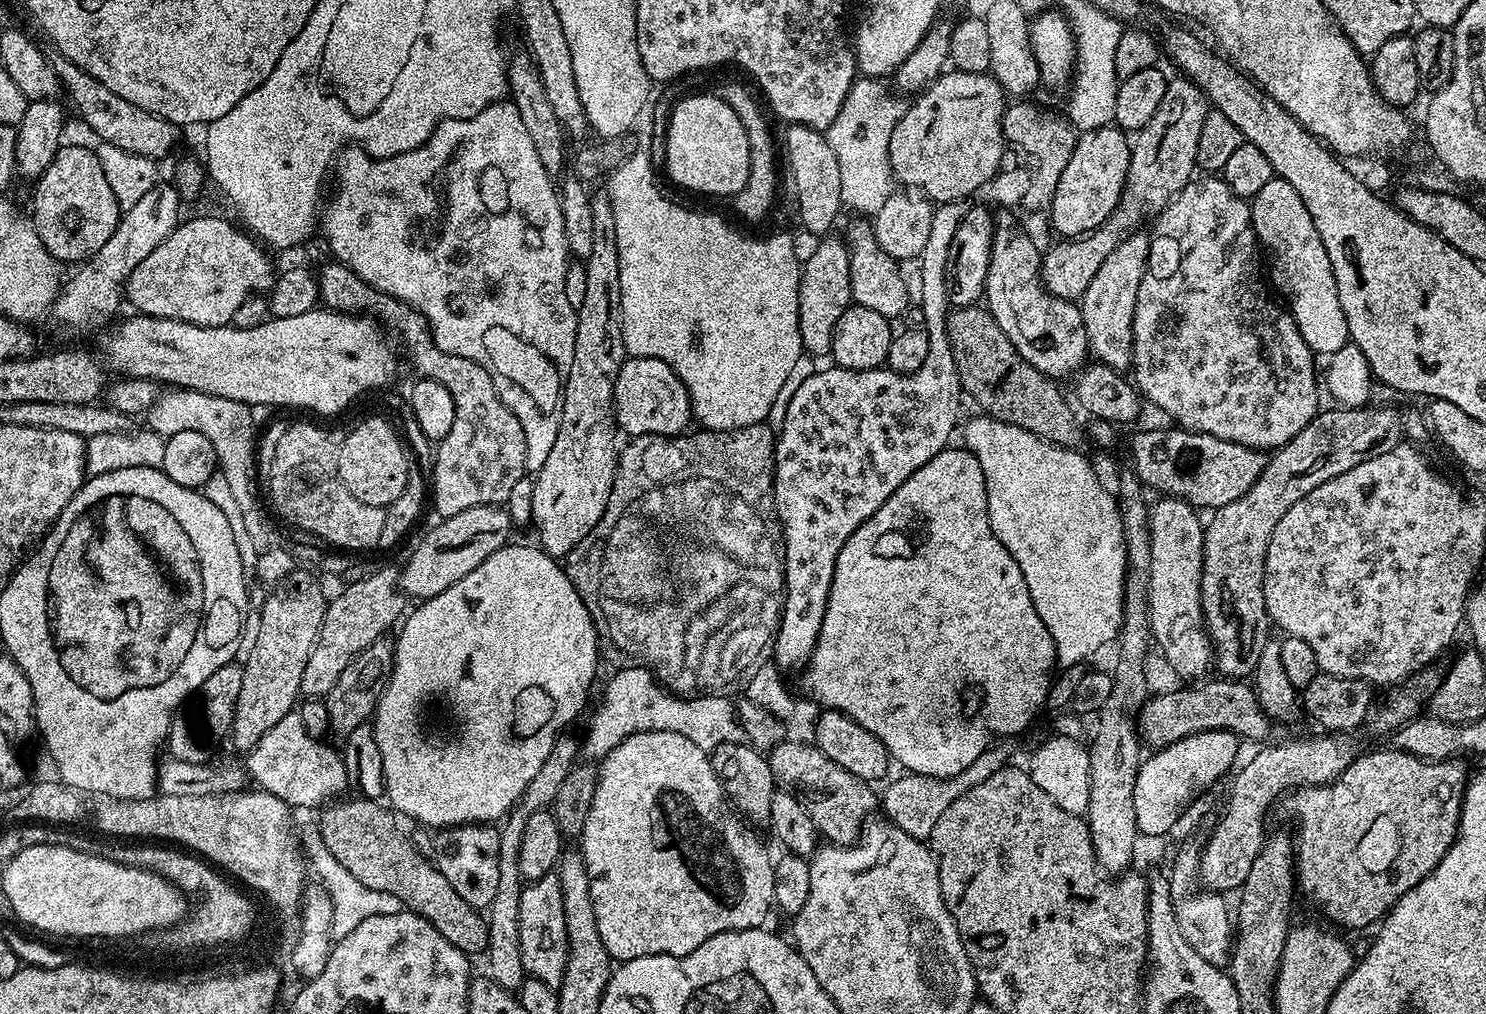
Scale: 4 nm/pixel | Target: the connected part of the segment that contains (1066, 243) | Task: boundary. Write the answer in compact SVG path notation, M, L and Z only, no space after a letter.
M1179 79L1167 81L1161 105L1131 141L1132 157L1124 183L1124 193L1120 195L1110 218L1087 236L1061 239L1061 244L1056 244L1049 252L1043 253L1040 281L1044 284L1044 289L1059 300L1079 301L1090 286L1094 274L1098 274L1098 266L1106 262L1107 255L1112 254L1126 237L1135 233L1139 229L1136 227L1147 216L1152 218L1159 214L1187 186L1188 181L1193 179L1195 172L1192 171L1197 171L1198 168L1198 134L1202 134L1202 122L1206 122L1210 105L1204 92L1194 81Z

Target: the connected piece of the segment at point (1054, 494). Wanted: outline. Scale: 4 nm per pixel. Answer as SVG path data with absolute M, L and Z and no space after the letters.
M987 414L972 416L968 421L963 421L964 440L969 452L976 453L978 462L982 466L982 474L986 482L986 498L988 499L988 521L993 534L1006 546L1006 550L1018 562L1018 570L1022 570L1022 578L1026 578L1026 586L1030 590L1030 598L1034 602L1034 610L1038 610L1038 618L1046 622L1046 630L1050 630L1050 638L1056 643L1056 664L1061 669L1072 667L1075 664L1084 664L1087 656L1092 656L1103 644L1112 644L1120 634L1123 626L1124 606L1124 580L1127 566L1126 546L1123 538L1123 519L1120 517L1120 508L1117 497L1107 492L1100 485L1092 464L1083 456L1083 451L1070 448L1059 448L1056 444L1050 444L1046 440L1039 440L1034 434L1022 430L1013 424L1004 424Z

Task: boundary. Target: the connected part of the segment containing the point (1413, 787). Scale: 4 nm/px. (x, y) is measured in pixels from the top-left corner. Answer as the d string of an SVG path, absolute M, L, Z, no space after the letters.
M1386 746L1386 748L1380 748L1377 752L1368 752L1365 756L1357 755L1353 759L1351 766L1344 771L1337 780L1332 781L1331 784L1321 784L1319 786L1304 786L1295 793L1296 796L1296 820L1300 823L1300 840L1298 836L1298 843L1294 848L1294 855L1296 858L1296 872L1298 875L1298 888L1301 893L1309 892L1312 895L1312 900L1316 904L1321 904L1324 907L1324 912L1332 920L1341 920L1348 928L1364 928L1367 924L1375 925L1377 922L1383 921L1384 917L1392 911L1392 907L1395 906L1402 898L1402 894L1406 894L1414 886L1418 886L1418 882L1422 882L1422 878L1426 878L1429 874L1436 869L1438 862L1442 862L1442 858L1450 850L1450 846L1456 841L1458 835L1458 829L1460 826L1460 811L1464 805L1464 789L1470 779L1470 772L1464 769L1463 759L1453 758L1447 760L1426 760L1422 757L1415 756L1412 753L1404 752L1402 749L1398 749L1393 746Z

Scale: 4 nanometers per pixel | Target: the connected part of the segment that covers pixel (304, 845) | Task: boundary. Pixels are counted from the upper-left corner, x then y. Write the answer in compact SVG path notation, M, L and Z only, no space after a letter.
M312 822L306 825L299 833L299 841L301 849L305 854L307 863L310 865L317 876L315 876L322 884L324 884L327 892L331 896L332 904L332 920L331 920L331 936L333 941L346 938L359 922L365 921L368 917L381 916L382 914L394 914L402 910L402 905L398 902L398 898L393 895L386 894L384 891L372 890L368 886L362 885L350 870L342 866L340 862L326 849L326 844L322 841L319 825Z

